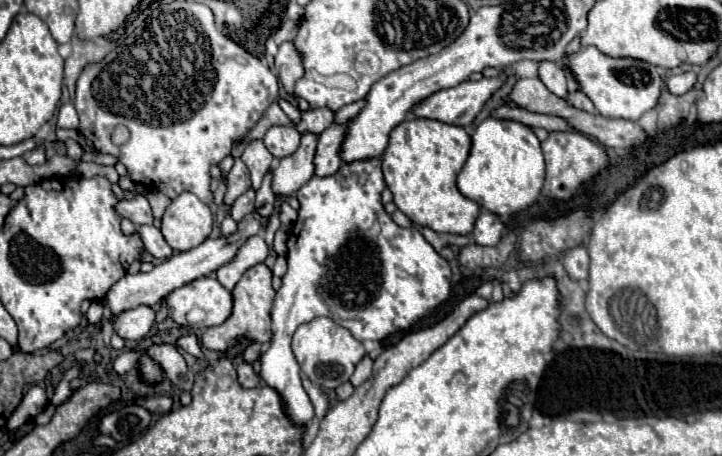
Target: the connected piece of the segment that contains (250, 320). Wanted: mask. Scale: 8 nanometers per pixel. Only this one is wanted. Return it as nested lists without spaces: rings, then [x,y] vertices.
[[[265,263],[251,267],[241,277],[241,281],[235,285],[235,289],[231,291],[233,293],[233,313],[231,313],[231,317],[223,325],[205,329],[205,333],[201,337],[203,347],[207,347],[211,351],[225,353],[227,349],[231,349],[235,345],[231,341],[237,341],[241,337],[259,339],[259,343],[267,343],[271,339],[271,317],[269,315],[271,315],[271,307],[273,307],[273,299],[275,299],[275,289],[271,285],[271,279],[273,279],[273,275],[271,275],[271,271]]]

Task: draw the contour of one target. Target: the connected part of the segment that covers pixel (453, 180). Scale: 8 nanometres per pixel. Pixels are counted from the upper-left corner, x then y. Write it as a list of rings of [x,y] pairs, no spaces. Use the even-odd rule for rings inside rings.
[[[405,119],[389,137],[389,147],[383,153],[383,175],[395,205],[421,227],[437,233],[469,235],[473,219],[481,213],[479,203],[467,199],[457,189],[457,175],[461,173],[471,151],[471,137],[463,127],[447,125],[433,119]]]

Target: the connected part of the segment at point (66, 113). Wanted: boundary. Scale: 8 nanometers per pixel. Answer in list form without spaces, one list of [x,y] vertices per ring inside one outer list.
[[[65,103],[59,107],[57,127],[61,127],[61,129],[77,129],[79,127],[79,119],[77,119],[75,107],[71,103]]]

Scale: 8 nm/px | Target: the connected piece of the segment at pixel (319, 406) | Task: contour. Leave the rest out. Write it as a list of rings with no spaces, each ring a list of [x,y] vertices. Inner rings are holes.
[[[303,377],[303,387],[305,387],[305,391],[307,391],[309,397],[311,397],[311,403],[313,403],[313,407],[315,407],[315,415],[317,415],[319,419],[323,419],[323,417],[327,415],[329,407],[331,407],[331,401],[329,401],[327,393],[321,391],[319,387],[315,387],[307,377]]]

